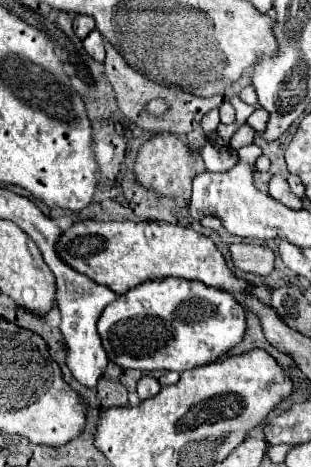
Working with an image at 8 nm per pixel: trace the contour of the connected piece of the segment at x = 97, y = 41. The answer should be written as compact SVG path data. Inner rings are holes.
M94 29L86 39L84 39L84 49L96 59L96 61L104 61L104 39L100 35L98 29Z

